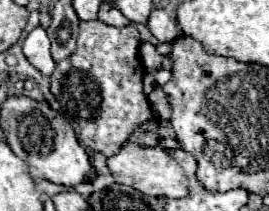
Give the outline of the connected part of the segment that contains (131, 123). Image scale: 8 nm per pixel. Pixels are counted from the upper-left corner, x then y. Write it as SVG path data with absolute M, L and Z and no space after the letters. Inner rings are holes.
M100 20L80 22L80 36L74 54L58 62L52 74L50 92L76 128L78 140L86 148L102 152L108 158L118 154L122 144L136 130L156 118L142 90L144 68L138 58L138 48L140 34L134 24L116 28Z

